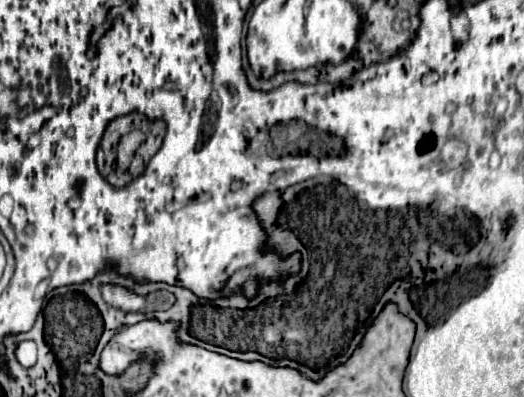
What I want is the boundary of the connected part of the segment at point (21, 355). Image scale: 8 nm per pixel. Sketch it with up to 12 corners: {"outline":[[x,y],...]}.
{"outline":[[18,344],[16,356],[24,368],[36,362],[36,344]]}

